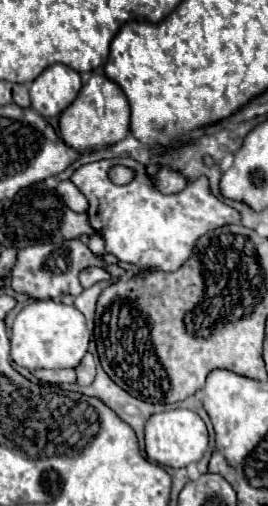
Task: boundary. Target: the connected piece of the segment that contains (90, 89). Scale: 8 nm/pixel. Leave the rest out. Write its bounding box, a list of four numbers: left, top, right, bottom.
[60,74,130,152]

